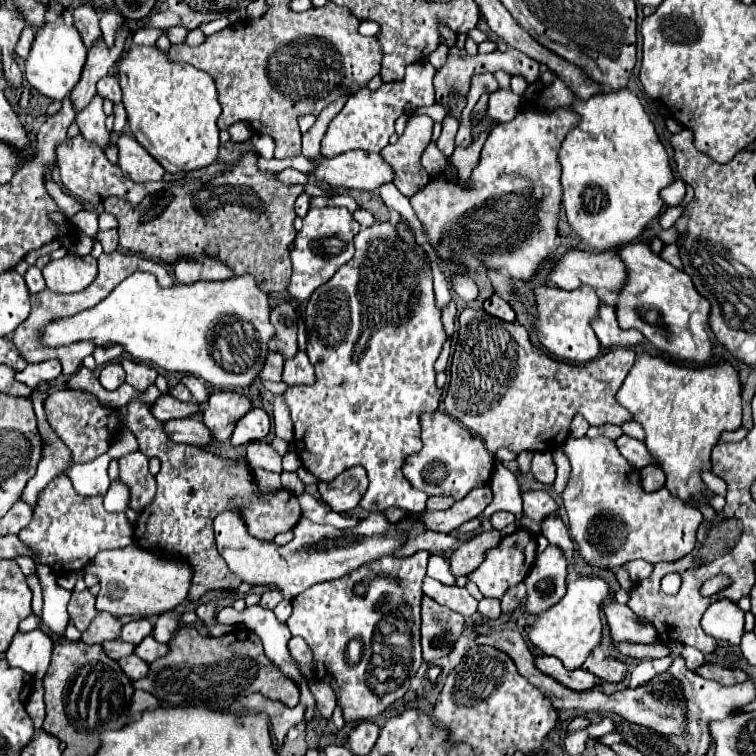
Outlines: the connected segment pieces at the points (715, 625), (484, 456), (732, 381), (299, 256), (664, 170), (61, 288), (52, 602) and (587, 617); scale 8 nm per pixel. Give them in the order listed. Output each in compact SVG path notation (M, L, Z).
M720 598L707 608L701 626L706 634L716 640L740 644L740 636L744 634L744 612L736 602Z
M432 412L422 416L422 442L424 448L418 454L412 454L404 462L404 476L416 488L430 496L452 496L462 500L472 488L484 486L490 482L494 456L488 452L484 442L454 422L444 412Z
M642 354L626 376L622 388L616 394L620 406L632 412L632 418L644 428L644 444L654 458L654 464L660 466L666 474L666 488L672 496L680 498L684 504L692 506L694 502L710 506L714 492L702 480L702 472L712 472L712 448L722 440L722 432L734 432L742 426L742 396L738 372L728 364L720 362L706 368L686 368L680 364L670 364L660 356Z
M310 208L304 216L304 226L296 234L292 258L292 280L288 294L300 302L308 300L316 288L326 284L336 270L350 262L354 256L354 234L358 234L360 224L354 220L348 208Z
M626 88L592 96L586 102L576 98L572 102L572 110L578 112L582 120L574 130L568 132L560 150L564 210L570 228L586 246L598 252L632 244L644 234L648 224L666 210L664 200L660 200L660 190L674 180L668 152L660 142L650 116L638 102L638 96L628 92Z
M64 256L60 260L52 260L44 270L44 280L48 290L58 294L72 294L88 288L92 280L98 276L96 258L88 256Z
M38 566L38 578L44 590L44 610L42 610L42 620L44 626L54 632L54 634L64 634L66 626L68 626L68 600L70 600L70 590L58 588L58 584L54 582L54 574L50 568L46 566Z
M578 578L570 582L564 598L536 618L528 636L532 646L542 654L560 658L562 664L570 670L580 668L588 654L602 642L602 604L610 596L610 584L604 578Z

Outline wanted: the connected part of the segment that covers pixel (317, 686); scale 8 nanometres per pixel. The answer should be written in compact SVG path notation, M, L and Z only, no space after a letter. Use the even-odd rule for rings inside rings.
M310 680L308 686L310 686L312 696L316 698L316 708L318 708L318 712L322 714L322 718L330 720L330 718L332 718L332 712L334 712L334 708L336 708L336 696L334 696L330 684L318 682L318 680Z

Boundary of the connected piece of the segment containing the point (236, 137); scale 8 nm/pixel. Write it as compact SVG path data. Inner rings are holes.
M244 122L232 124L232 126L228 128L228 132L230 132L230 138L232 138L234 142L246 142L246 140L250 140L250 138L254 136L254 130L252 130L248 124L244 124Z

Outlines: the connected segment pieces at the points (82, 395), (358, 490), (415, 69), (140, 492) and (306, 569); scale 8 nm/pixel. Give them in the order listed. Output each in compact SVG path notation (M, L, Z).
M58 390L50 398L44 400L44 410L48 416L48 422L52 430L60 436L60 440L72 450L72 458L76 462L84 462L86 454L104 454L108 450L108 444L118 432L118 414L112 408L106 408L98 402L98 398L90 392L78 392L78 390Z
M352 466L342 472L334 482L320 482L320 496L336 512L348 512L356 508L368 488L368 476L362 466Z
M424 60L410 64L406 68L406 78L392 84L382 84L378 90L362 88L356 94L348 96L344 108L334 116L330 122L324 138L322 138L322 154L324 156L338 156L346 150L368 150L368 152L380 152L388 138L394 134L394 122L398 116L404 114L406 106L430 106L434 104L434 78L436 68Z
M132 452L118 460L120 478L130 486L130 508L140 514L156 494L156 480L148 472L148 458L142 452Z
M230 508L214 518L214 532L220 556L226 560L230 570L242 578L242 582L250 586L274 584L284 592L286 600L292 600L312 584L336 580L364 564L378 560L380 556L392 556L408 540L412 540L412 536L420 536L428 530L422 524L416 524L416 520L404 520L404 524L388 524L382 512L372 512L368 518L360 520L356 528L338 530L332 526L318 526L318 540L292 540L284 546L278 546L276 542L256 540L248 532L240 508Z

